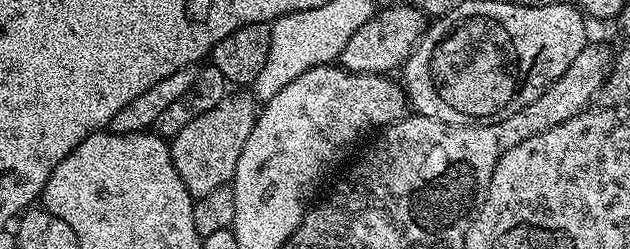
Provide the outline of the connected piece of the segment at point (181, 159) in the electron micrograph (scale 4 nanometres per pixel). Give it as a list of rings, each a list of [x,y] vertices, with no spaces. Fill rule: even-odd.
[[[248,91],[234,93],[225,95],[222,103],[218,103],[218,107],[214,107],[214,111],[206,111],[206,115],[198,115],[198,119],[186,123],[186,127],[182,127],[182,131],[178,131],[178,135],[171,138],[172,162],[186,191],[193,199],[207,195],[210,191],[214,191],[214,187],[222,187],[231,182],[232,176],[236,174],[238,158],[242,155],[242,147],[246,147],[246,139],[250,139],[250,131],[254,131],[258,112],[258,102],[255,96]]]

